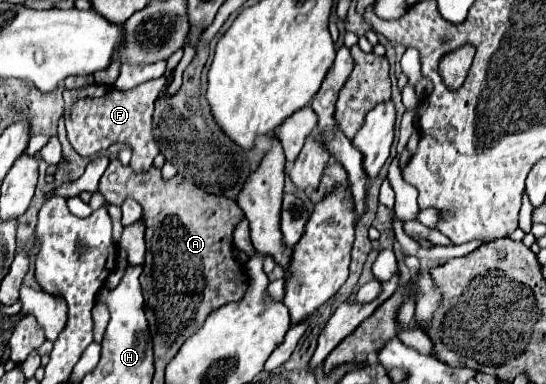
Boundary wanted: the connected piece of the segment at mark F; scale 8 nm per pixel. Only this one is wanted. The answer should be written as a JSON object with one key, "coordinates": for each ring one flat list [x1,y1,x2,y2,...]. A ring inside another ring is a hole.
{"coordinates":[[174,71,170,77,150,79,130,91,120,93,114,87,88,85,88,87,66,89,64,91,64,119,66,131,72,147,82,157,92,157,102,149,108,149,112,143,128,143,132,147,132,169,136,173,148,171,152,167,154,157,158,155,156,141,152,137,152,109,154,101,174,79]]}

